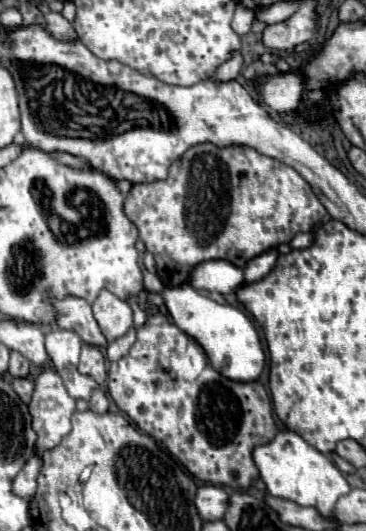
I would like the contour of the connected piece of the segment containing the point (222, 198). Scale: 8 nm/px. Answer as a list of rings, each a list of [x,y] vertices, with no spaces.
[[[214,143],[190,147],[170,165],[164,181],[134,183],[124,199],[124,213],[138,227],[138,237],[154,255],[158,277],[166,287],[186,283],[190,271],[198,263],[210,259],[226,259],[244,267],[256,255],[282,243],[290,243],[300,231],[316,231],[328,219],[324,205],[312,193],[310,185],[290,165],[266,157],[252,147],[216,147]]]

